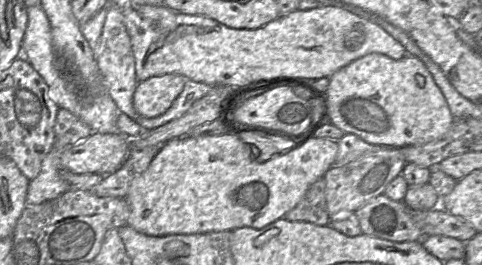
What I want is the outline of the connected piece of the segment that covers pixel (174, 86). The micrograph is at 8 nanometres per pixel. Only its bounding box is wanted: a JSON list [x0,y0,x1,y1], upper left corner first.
[133,74,186,118]

